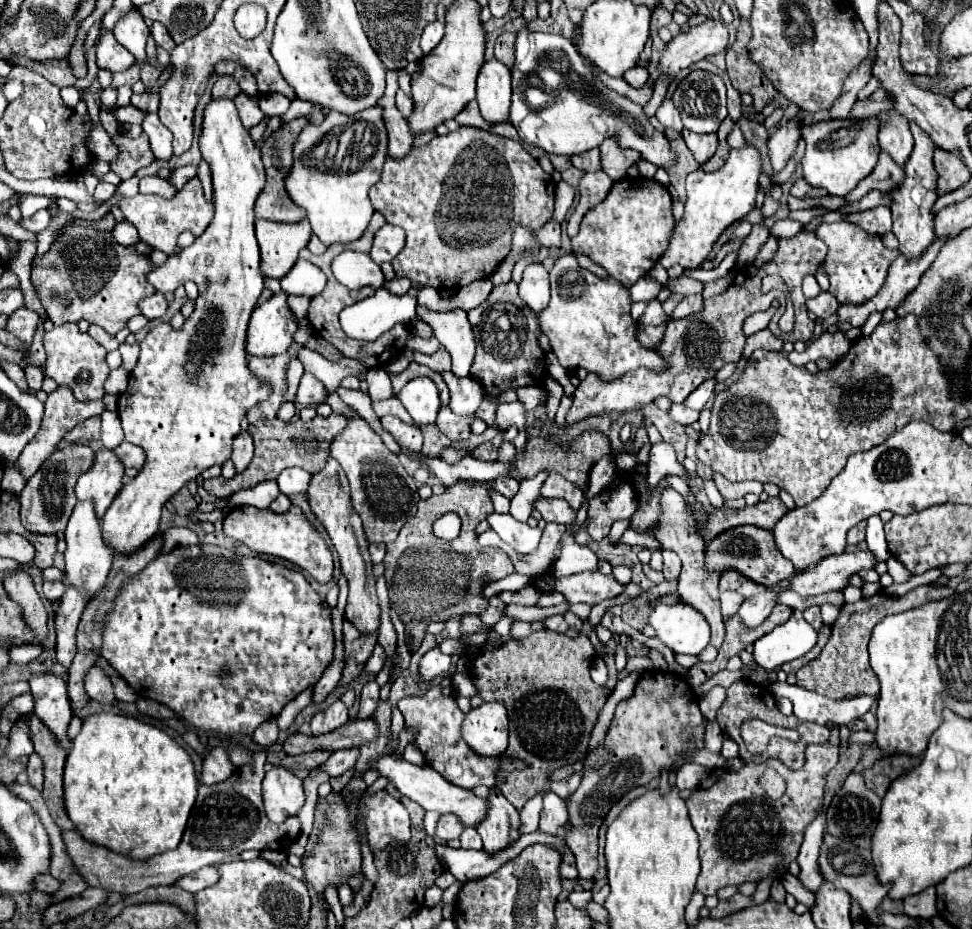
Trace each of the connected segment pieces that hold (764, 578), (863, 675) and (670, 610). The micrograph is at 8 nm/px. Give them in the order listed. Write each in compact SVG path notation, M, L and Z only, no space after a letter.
M754 525L728 529L708 543L706 567L710 567L710 571L714 571L714 569L726 571L726 569L734 567L736 571L742 571L742 575L754 579L756 583L760 583L764 587L772 587L774 583L778 583L794 573L794 565L790 561L786 561L786 557L782 557L782 553L774 547L772 539L774 537L770 535L770 531L758 529Z
M924 585L924 587L916 587L910 593L906 593L904 597L896 597L896 599L886 595L886 593L878 593L874 597L860 599L858 603L844 605L842 611L840 611L838 621L832 625L830 643L826 645L824 653L820 657L816 657L814 661L806 663L796 673L798 685L806 687L810 691L816 691L824 697L830 697L830 699L844 699L844 697L858 697L858 695L878 695L880 693L880 683L878 683L878 677L868 663L868 649L866 649L874 625L880 623L888 615L902 613L902 611L908 611L908 609L914 609L914 607L922 607L924 603L932 601L934 597L940 597L940 591Z
M684 601L674 605L660 603L650 615L650 625L656 629L658 639L674 653L698 655L710 643L706 617Z

